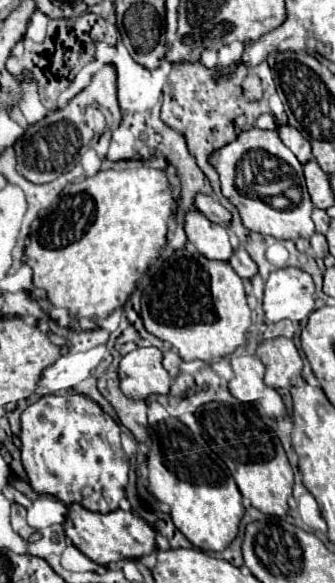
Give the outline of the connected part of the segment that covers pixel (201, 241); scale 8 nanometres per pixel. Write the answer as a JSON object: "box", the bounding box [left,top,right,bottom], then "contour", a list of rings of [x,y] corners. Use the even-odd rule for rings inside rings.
{"box":[185,208,233,260],"contour":[[[197,208],[185,212],[185,234],[195,248],[211,260],[229,260],[233,246],[229,244],[229,234],[223,224],[211,222]]]}

